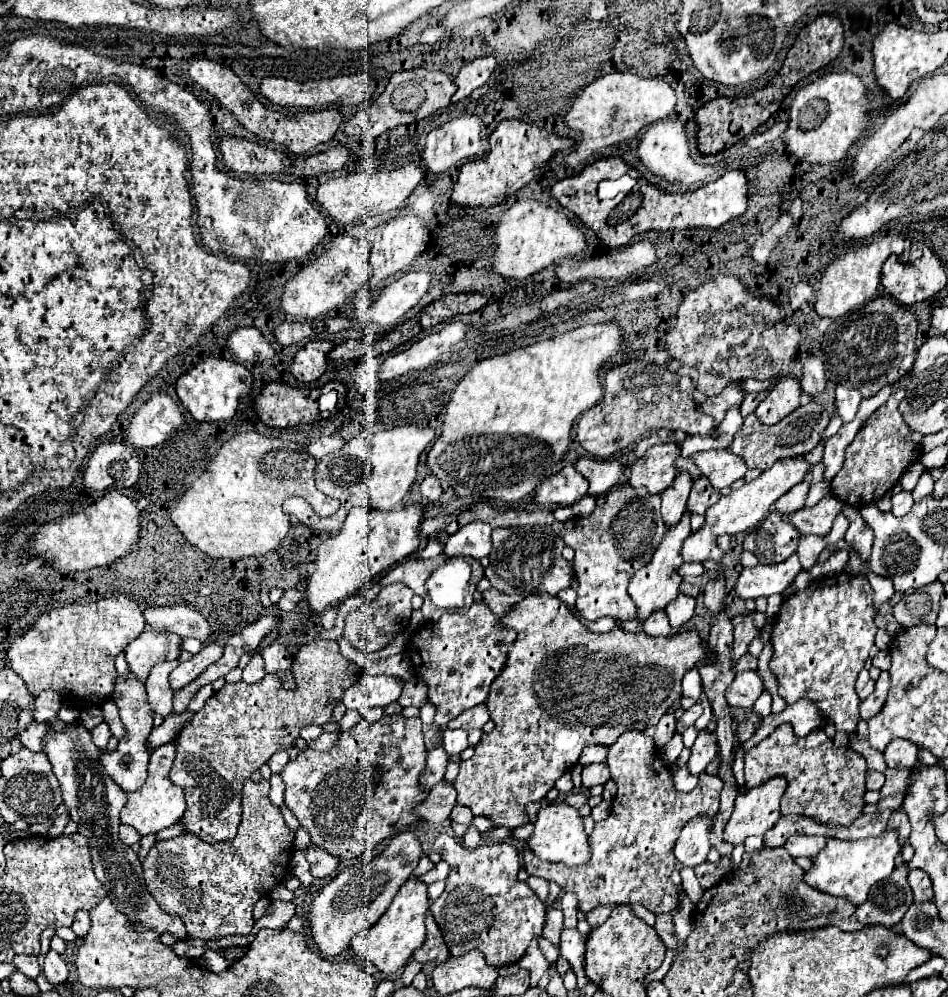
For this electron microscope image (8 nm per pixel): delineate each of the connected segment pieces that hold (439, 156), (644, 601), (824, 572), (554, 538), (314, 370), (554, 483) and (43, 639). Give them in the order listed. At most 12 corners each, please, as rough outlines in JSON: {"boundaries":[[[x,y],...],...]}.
{"boundaries":[[[460,115],[432,129],[422,157],[442,173],[484,153],[482,121]],[[686,511],[668,527],[642,575],[630,579],[628,595],[644,621],[678,597],[690,535]],[[836,551],[826,563],[810,569],[814,579],[842,573],[848,551]],[[552,527],[492,531],[486,577],[514,595],[574,579]],[[330,341],[302,347],[290,373],[304,383],[322,377],[328,365]],[[572,465],[536,491],[542,505],[570,507],[588,493]],[[112,595],[14,615],[4,665],[34,696],[99,703],[144,631]]]}

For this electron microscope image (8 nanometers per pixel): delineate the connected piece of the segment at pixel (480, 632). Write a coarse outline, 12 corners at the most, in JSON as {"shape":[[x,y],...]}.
{"shape":[[484,601],[410,637],[436,727],[486,701],[516,633]]}

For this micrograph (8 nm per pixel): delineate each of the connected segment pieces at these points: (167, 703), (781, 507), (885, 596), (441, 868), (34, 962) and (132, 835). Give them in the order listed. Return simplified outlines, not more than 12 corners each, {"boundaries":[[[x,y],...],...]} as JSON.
{"boundaries":[[[180,661],[156,665],[148,679],[148,703],[166,717],[174,691],[168,685],[172,667]],[[810,473],[800,487],[774,503],[774,511],[788,517],[804,507]],[[872,572],[864,573],[874,590],[876,625],[886,623],[880,619],[878,607],[894,595],[890,578]],[[436,863],[436,867],[422,875],[424,883],[444,881],[448,877],[448,863]],[[16,955],[14,967],[36,979],[40,965],[36,957]],[[120,825],[122,843],[138,843],[140,833],[128,825]]]}

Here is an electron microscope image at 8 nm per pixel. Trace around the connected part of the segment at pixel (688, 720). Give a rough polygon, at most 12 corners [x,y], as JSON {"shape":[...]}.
{"shape":[[692,705],[678,719],[676,729],[684,731],[702,715],[702,705]]}

